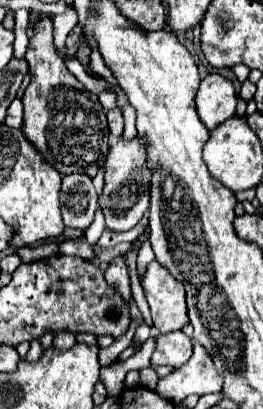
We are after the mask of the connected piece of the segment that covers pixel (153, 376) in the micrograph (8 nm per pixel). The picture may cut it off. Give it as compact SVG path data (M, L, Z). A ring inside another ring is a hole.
M143 368L143 370L139 370L139 374L141 374L141 384L143 386L147 386L149 390L155 390L157 388L159 376L157 376L157 372L153 368Z

